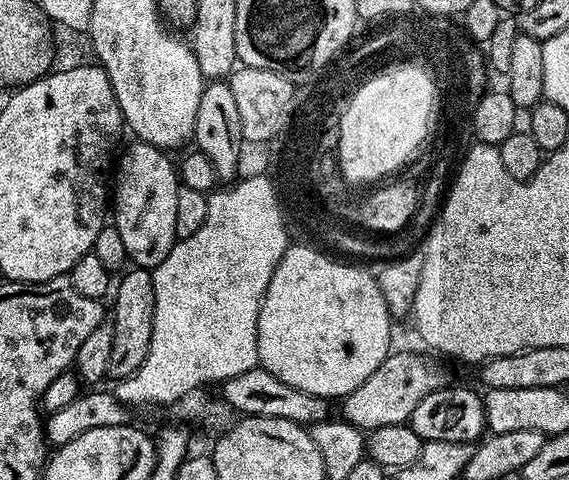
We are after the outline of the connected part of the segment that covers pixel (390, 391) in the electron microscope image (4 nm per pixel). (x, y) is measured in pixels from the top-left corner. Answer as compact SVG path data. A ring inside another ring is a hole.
M390 351L385 361L377 367L375 374L363 382L351 394L340 401L340 415L348 424L362 430L372 430L379 426L395 426L408 421L409 415L437 388L446 387L445 372L433 360L420 356L417 352Z

